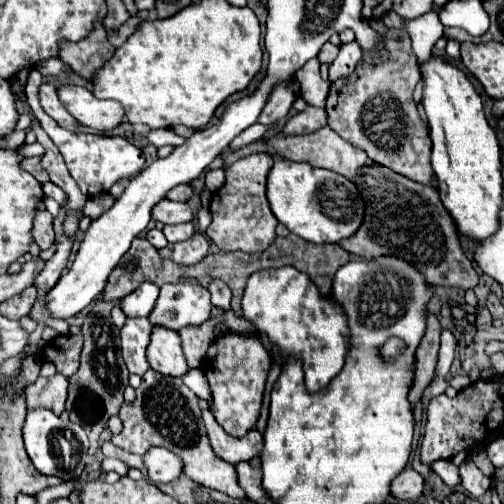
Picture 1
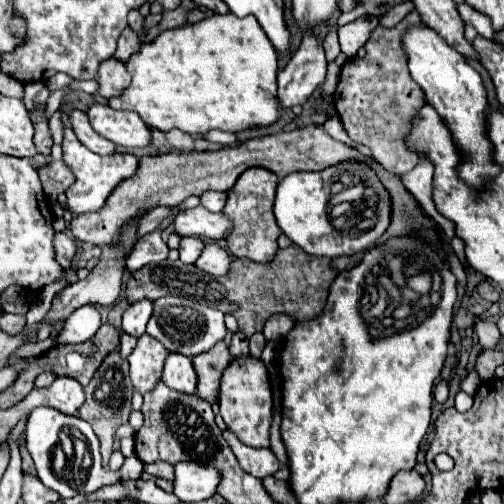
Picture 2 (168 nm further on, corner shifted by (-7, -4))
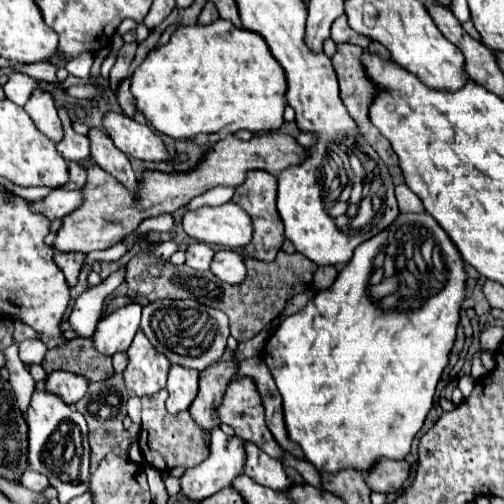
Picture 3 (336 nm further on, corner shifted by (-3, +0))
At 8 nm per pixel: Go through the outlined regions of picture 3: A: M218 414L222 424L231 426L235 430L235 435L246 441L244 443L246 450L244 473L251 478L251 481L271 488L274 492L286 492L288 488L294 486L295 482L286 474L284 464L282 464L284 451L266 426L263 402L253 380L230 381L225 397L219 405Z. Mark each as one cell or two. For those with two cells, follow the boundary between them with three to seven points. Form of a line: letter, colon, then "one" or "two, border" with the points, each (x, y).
A: two, border (246, 442), (251, 441), (263, 451), (281, 461)

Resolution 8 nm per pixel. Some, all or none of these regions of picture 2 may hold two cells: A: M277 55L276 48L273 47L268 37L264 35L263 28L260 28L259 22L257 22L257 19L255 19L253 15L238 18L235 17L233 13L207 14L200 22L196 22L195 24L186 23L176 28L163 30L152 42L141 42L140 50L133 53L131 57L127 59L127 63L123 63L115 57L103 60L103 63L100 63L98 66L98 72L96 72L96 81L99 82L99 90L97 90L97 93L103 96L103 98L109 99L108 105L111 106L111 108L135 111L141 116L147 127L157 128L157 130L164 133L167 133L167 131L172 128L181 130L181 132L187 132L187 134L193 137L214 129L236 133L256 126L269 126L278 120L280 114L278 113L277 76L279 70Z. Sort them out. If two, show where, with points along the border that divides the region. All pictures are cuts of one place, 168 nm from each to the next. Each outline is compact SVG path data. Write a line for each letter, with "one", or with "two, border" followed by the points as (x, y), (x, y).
A: two, border (126, 63), (126, 70), (131, 77), (130, 82), (120, 93), (109, 99)

